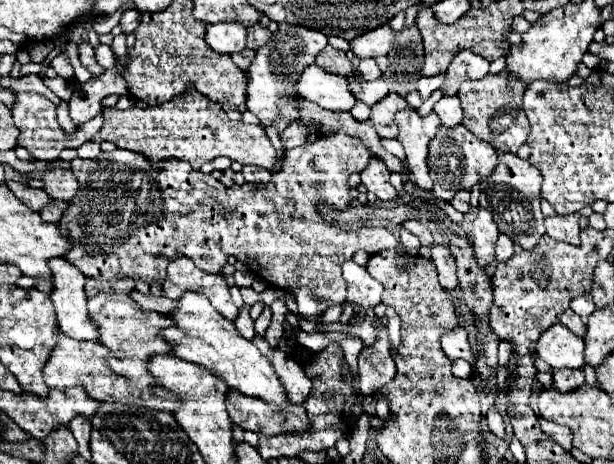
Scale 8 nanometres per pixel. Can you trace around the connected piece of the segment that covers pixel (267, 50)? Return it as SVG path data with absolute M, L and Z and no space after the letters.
M278 24L278 30L272 34L272 38L256 50L256 56L248 68L248 100L246 106L252 114L256 114L262 122L262 126L276 126L278 134L282 134L290 122L300 118L298 106L286 106L286 100L282 98L294 98L298 92L294 92L294 80L302 74L302 68L308 68L314 64L318 52L328 44L328 38L312 28L306 26L294 26L294 24Z

